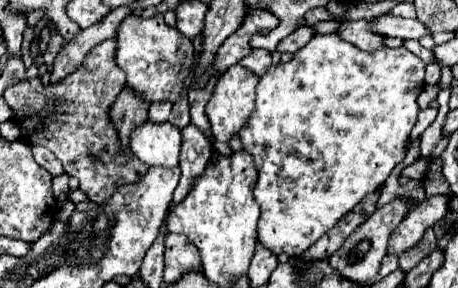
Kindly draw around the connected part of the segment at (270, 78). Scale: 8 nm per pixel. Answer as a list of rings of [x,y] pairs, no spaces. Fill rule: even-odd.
[[[336,32],[334,34],[316,34],[304,48],[300,48],[290,62],[280,62],[272,66],[264,78],[260,78],[256,86],[256,112],[250,116],[248,124],[240,130],[240,140],[244,144],[244,150],[254,156],[254,164],[258,168],[258,182],[254,188],[254,198],[262,210],[260,222],[258,222],[258,242],[274,252],[276,256],[286,252],[290,258],[298,258],[306,248],[310,248],[322,234],[326,234],[342,216],[346,216],[360,200],[372,192],[376,192],[384,180],[390,176],[390,172],[406,158],[406,142],[410,136],[412,126],[418,120],[418,96],[424,88],[424,64],[406,48],[378,48],[376,52],[364,52],[352,46],[350,42],[342,40]]]

